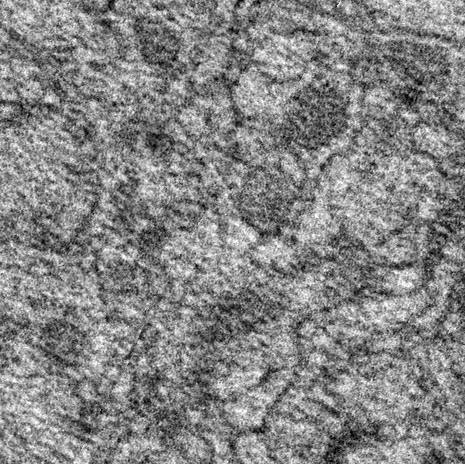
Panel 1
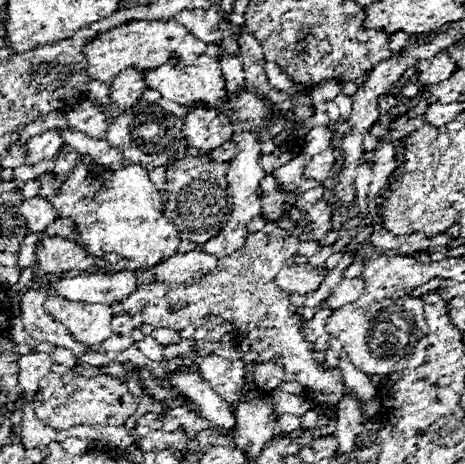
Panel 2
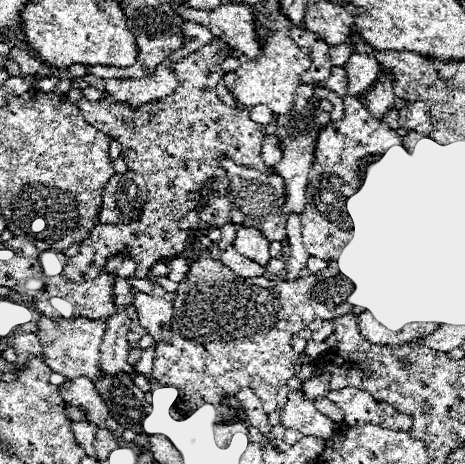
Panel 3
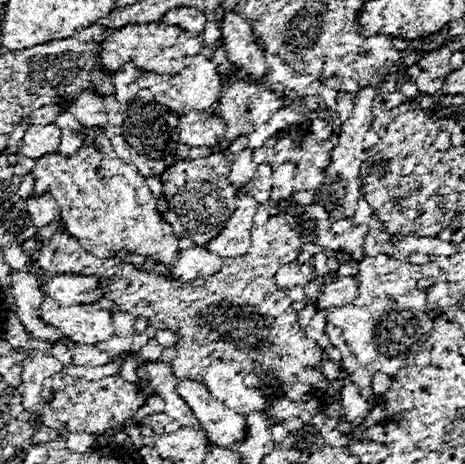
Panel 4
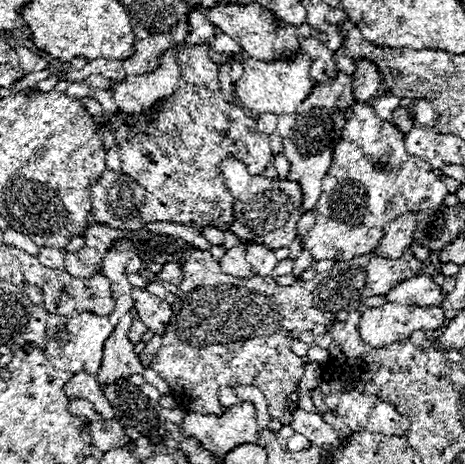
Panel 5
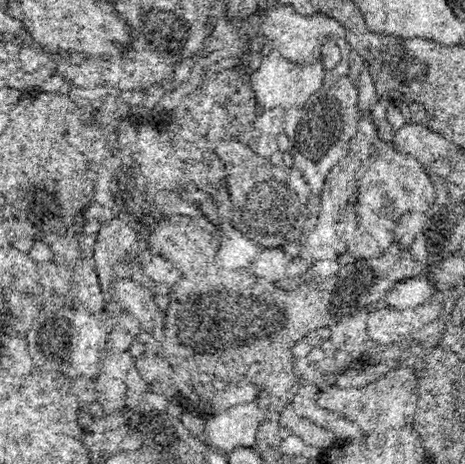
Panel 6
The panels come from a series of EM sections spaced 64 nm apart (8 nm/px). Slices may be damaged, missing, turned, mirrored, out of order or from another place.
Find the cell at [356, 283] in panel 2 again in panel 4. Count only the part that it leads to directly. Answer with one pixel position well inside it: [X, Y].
[343, 290]

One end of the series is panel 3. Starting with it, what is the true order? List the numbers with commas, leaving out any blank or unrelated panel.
3, 5, 6, 1, 4, 2

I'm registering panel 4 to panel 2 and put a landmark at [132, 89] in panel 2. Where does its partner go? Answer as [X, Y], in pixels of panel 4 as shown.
[127, 90]

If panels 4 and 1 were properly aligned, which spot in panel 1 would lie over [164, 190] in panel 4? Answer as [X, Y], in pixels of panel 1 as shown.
[302, 177]

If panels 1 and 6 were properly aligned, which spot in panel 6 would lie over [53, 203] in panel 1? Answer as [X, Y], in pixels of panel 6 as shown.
[54, 180]

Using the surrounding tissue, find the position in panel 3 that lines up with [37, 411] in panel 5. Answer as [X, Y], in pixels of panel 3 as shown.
[40, 414]

